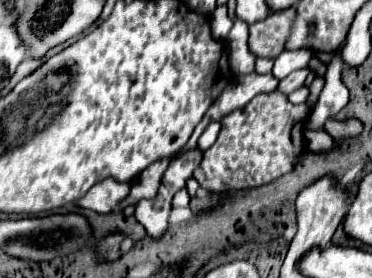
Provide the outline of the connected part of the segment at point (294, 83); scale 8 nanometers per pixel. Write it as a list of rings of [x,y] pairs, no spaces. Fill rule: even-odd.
[[[300,69],[300,71],[290,73],[286,79],[282,79],[282,81],[280,81],[278,91],[284,91],[286,95],[290,95],[292,91],[296,91],[296,89],[300,89],[300,87],[304,85],[304,81],[306,81],[306,77],[308,77],[308,73],[310,73],[310,69]]]

